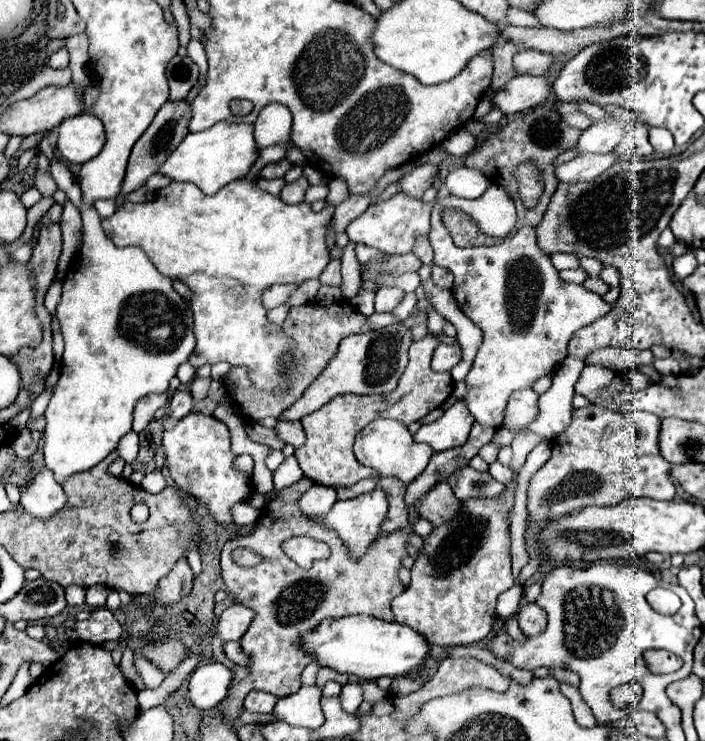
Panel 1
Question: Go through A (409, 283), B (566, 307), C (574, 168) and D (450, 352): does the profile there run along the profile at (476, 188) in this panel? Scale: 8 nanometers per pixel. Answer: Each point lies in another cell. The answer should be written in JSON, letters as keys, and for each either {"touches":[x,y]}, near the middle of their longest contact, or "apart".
{"A":"apart","B":{"touches":[462,197]},"C":"apart","D":"apart"}

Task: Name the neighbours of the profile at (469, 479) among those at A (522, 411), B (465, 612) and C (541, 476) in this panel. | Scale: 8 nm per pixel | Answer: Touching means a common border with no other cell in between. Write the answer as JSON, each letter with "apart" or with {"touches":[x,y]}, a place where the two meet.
{"A":"apart","B":{"touches":[484,497]},"C":"apart"}

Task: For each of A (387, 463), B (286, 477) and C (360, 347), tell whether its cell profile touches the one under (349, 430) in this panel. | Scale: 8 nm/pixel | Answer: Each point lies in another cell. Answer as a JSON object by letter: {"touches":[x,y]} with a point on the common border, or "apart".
{"A":{"touches":[361,429]},"B":{"touches":[299,464]},"C":{"touches":[365,394]}}

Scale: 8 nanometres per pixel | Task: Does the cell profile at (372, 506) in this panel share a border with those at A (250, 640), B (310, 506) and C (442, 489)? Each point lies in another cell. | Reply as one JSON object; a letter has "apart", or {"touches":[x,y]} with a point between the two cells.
{"A":{"touches":[343,541]},"B":{"touches":[325,512]},"C":"apart"}

